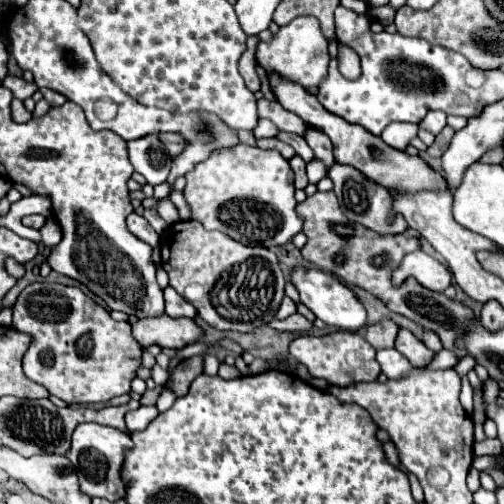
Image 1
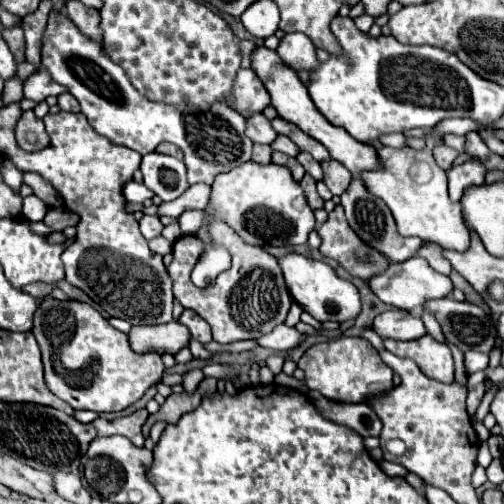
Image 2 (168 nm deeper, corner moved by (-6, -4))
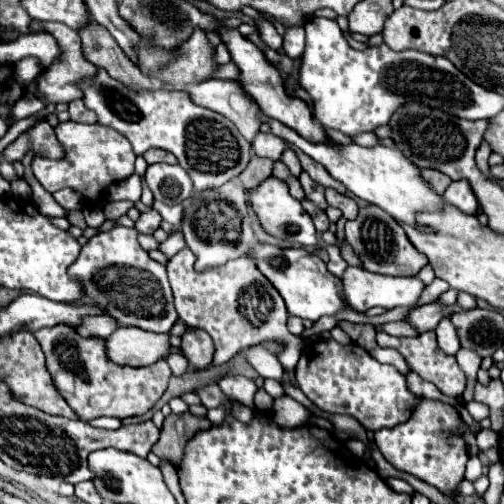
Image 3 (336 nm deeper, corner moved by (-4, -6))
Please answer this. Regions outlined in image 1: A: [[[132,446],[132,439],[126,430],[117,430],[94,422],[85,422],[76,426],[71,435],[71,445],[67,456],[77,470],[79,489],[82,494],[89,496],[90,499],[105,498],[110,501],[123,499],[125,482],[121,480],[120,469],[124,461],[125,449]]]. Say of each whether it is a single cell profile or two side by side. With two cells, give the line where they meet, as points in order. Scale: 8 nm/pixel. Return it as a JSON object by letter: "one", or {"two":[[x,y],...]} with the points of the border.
{"A":"one"}

